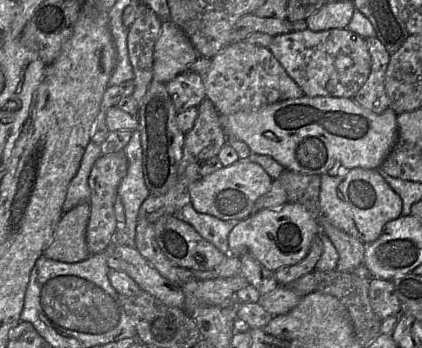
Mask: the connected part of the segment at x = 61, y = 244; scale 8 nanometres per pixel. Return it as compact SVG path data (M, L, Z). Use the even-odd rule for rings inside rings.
M87 203L64 213L43 256L66 263L77 263L90 256L86 243L89 216L90 206Z

